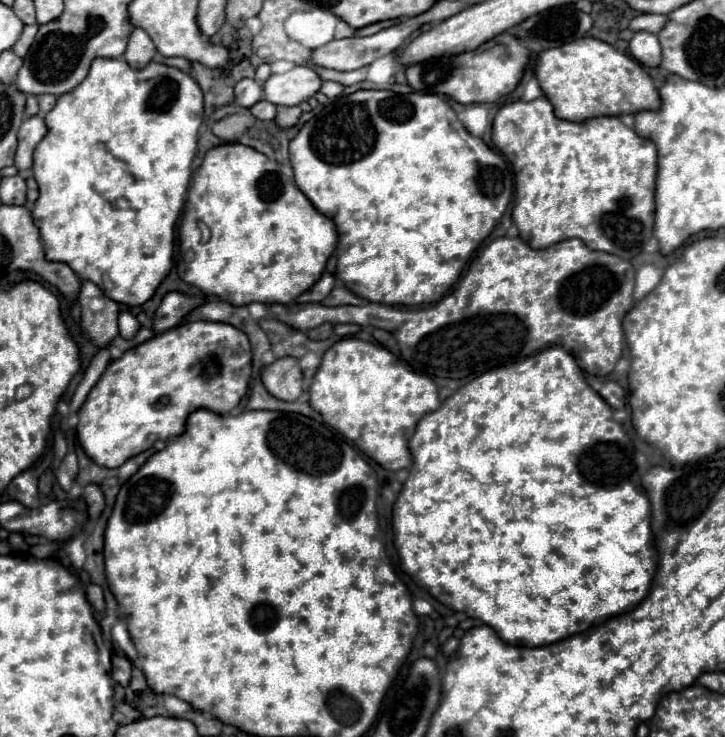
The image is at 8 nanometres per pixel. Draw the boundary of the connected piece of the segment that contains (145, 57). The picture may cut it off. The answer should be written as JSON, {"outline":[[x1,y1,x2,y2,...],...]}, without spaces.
{"outline":[[133,29,123,59,131,63,131,67,147,67,155,59,155,45,143,29]]}

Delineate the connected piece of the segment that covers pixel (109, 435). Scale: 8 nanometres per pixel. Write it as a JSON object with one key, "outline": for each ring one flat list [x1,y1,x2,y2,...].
{"outline":[[207,321,183,323,183,325,175,327,175,329,169,329,169,331,165,331,165,333,159,333,159,335,155,335,153,339,149,339,149,341,145,341,145,343,141,343,141,345,129,349,129,351,125,351,119,359,115,359,115,361,111,361,111,363,107,365,105,373,101,375,101,379,97,381,97,385,89,391,85,403,83,403,81,409,79,409,79,425,77,425,79,443,81,443,81,447,85,449,85,453,87,453,97,465,109,467,109,469,111,469,111,467,121,467,127,459,131,459,131,457,135,457,135,455,139,455,139,453,151,449,155,441,159,441,159,439,167,441,169,437,181,435,181,433,185,431,185,427,187,427,189,415,191,415,193,411,197,411,197,409,207,409,207,411,213,411,213,413,219,413,219,415,227,415,231,409,235,409,235,407,239,405,241,397,247,393,249,377,251,377,251,347,249,347,249,339,247,339,247,335,245,335,243,331,239,331,237,327,227,325,227,323,207,323]]}

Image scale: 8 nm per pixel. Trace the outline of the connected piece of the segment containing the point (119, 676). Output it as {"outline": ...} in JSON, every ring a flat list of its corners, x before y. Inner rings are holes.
{"outline":[[113,655,113,679,123,687,127,687,131,679,131,667,133,665,125,655]]}

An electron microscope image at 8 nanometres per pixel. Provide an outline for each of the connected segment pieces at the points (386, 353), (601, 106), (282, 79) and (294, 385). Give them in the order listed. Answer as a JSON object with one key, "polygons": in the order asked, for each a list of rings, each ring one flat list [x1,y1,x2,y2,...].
{"polygons":[[[349,337,325,351,309,387,309,405,383,469,399,471,411,465,407,441,419,419,439,409,441,401,431,377,413,371,385,347]],[[595,37,541,51,535,75,559,119,581,123,593,117,633,115,635,111,655,111,659,107,659,91,651,75,633,57]],[[297,65,287,73,271,75,265,81,265,99,273,105,301,105,303,101,309,101,319,93,323,85,323,79,319,79,319,73,311,67]],[[293,357,277,359,269,367,265,367,261,379,265,389,281,401,295,401,303,391,303,373,299,369,299,361]]]}

